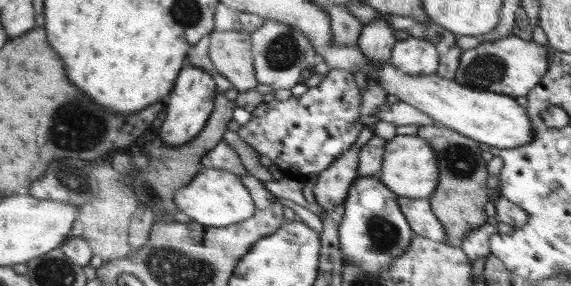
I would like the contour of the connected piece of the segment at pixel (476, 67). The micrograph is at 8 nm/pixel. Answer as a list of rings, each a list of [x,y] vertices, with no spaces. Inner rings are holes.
[[[513,33],[501,39],[487,40],[461,53],[454,81],[461,86],[469,86],[495,94],[506,94],[511,97],[526,96],[531,89],[539,84],[550,64],[545,56],[549,48],[535,41],[521,40]]]

